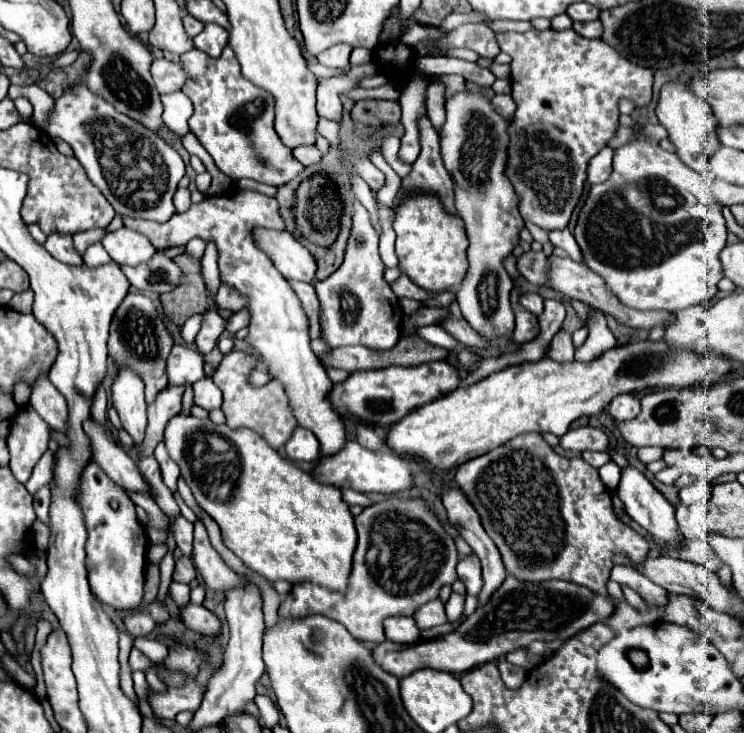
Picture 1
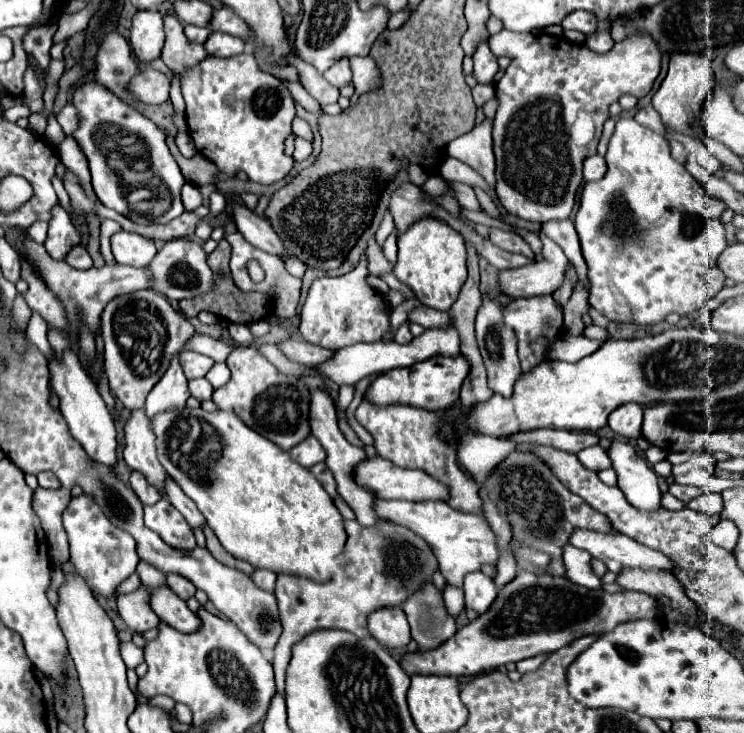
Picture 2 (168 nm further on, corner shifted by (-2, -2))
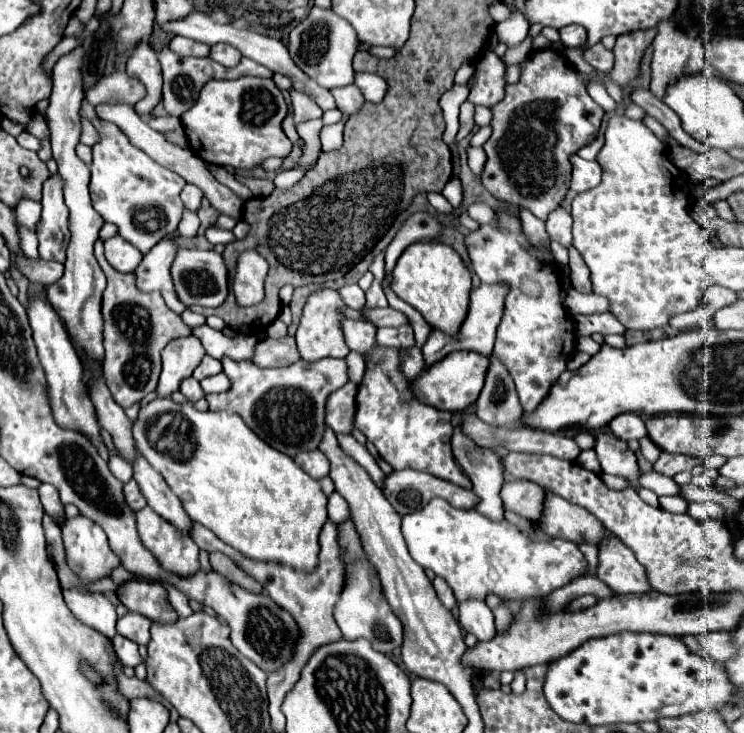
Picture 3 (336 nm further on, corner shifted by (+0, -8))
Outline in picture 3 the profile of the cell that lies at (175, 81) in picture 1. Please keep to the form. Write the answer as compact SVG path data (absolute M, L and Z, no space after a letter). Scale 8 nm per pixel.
M113 72L109 76L103 76L95 88L85 94L85 98L95 106L99 102L135 106L141 98L145 98L145 86L141 86L141 82L135 78L129 78L127 72Z

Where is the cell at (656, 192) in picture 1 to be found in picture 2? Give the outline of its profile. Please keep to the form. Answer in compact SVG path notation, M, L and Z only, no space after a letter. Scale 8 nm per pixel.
M635 118L617 120L605 162L607 174L601 180L585 182L575 218L575 228L587 262L591 306L609 320L641 326L663 322L671 312L687 316L701 310L707 298L715 296L725 286L725 276L719 272L715 260L723 248L727 248L721 220L709 220L705 216L707 194L703 186L683 164L673 160L667 138L641 126Z

